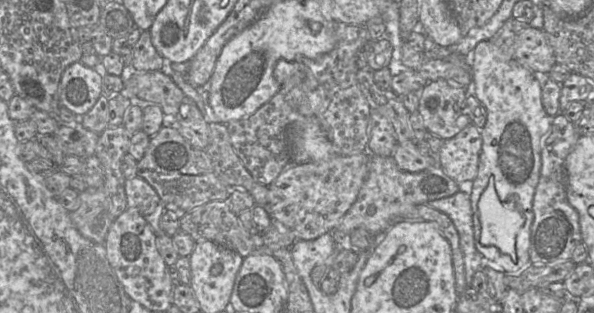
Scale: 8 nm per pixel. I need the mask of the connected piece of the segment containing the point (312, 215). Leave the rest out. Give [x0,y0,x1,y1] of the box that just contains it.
[263,153,370,240]

